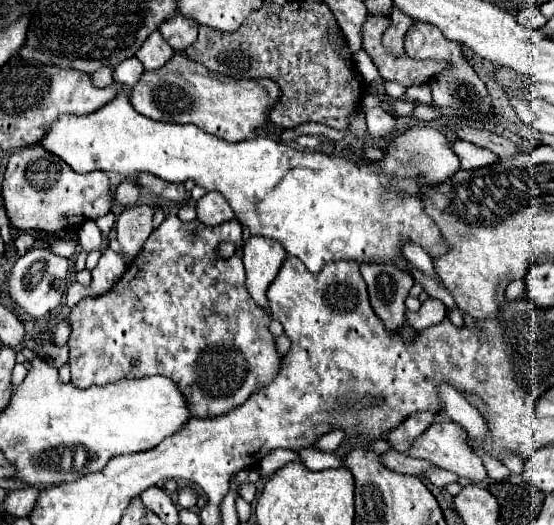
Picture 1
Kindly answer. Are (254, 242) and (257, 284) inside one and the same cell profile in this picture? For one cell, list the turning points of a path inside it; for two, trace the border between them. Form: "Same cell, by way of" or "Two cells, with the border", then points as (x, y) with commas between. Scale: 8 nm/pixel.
Same cell, by way of (260, 262)

